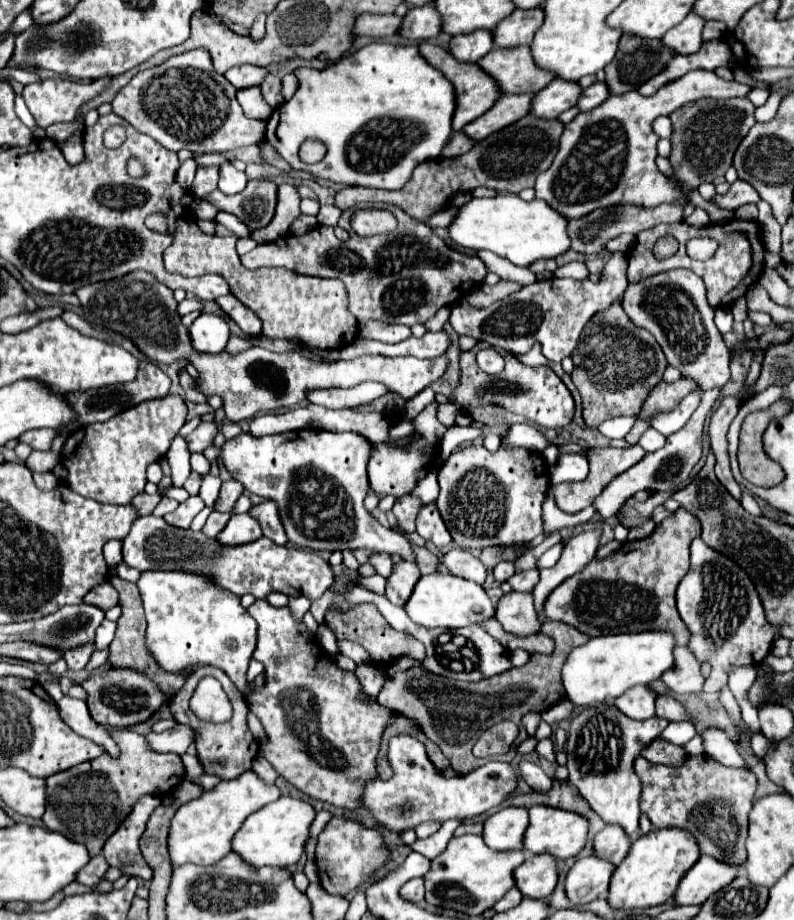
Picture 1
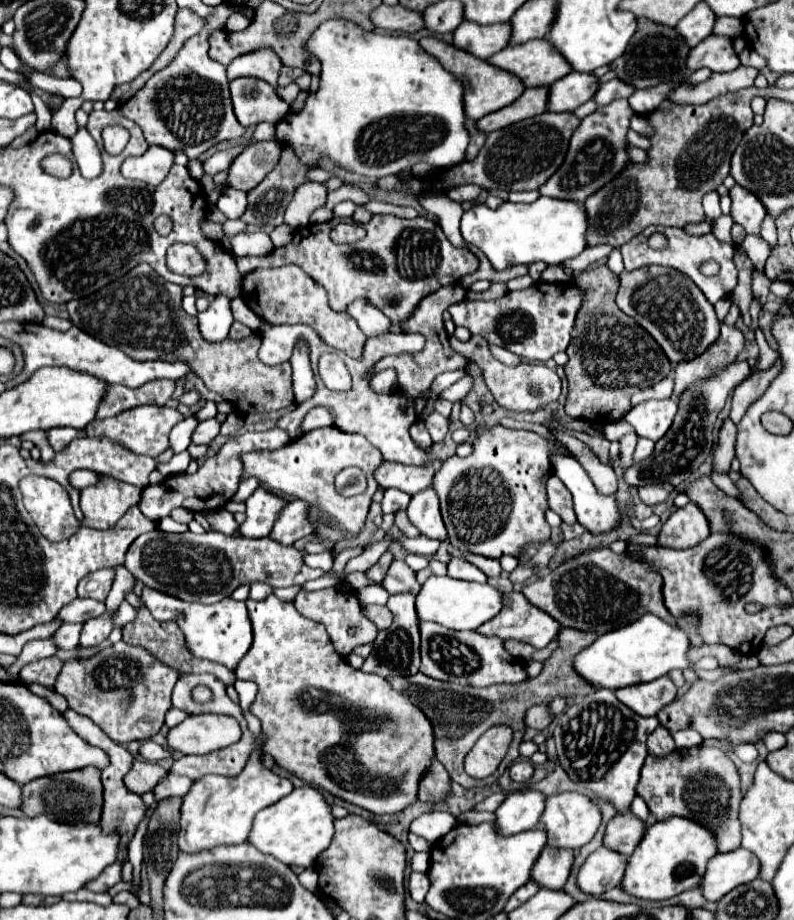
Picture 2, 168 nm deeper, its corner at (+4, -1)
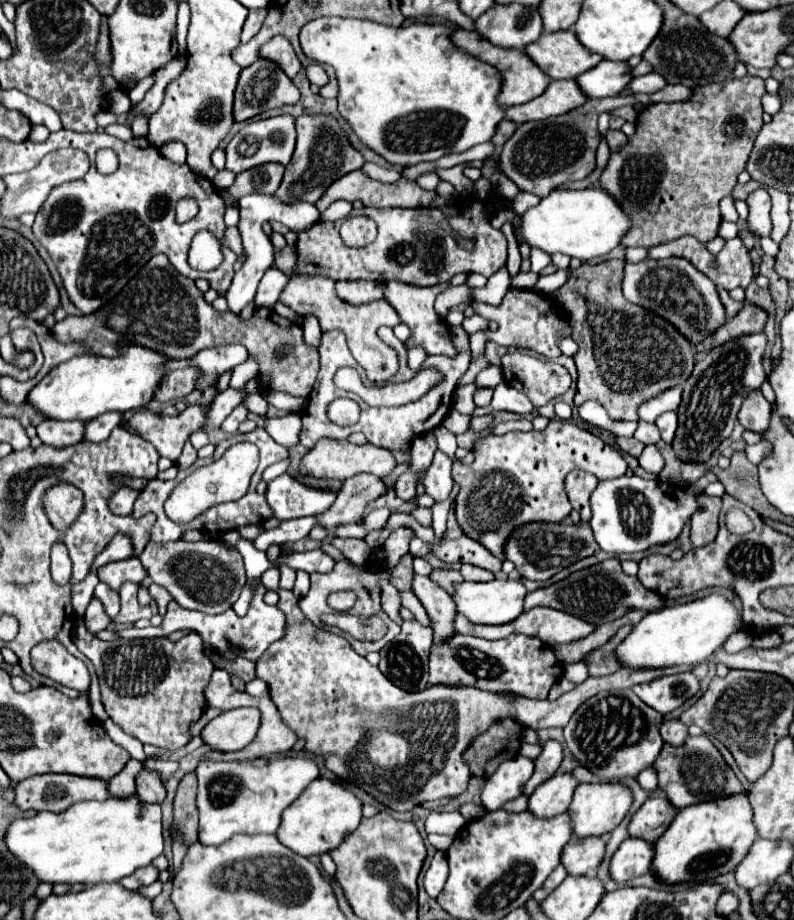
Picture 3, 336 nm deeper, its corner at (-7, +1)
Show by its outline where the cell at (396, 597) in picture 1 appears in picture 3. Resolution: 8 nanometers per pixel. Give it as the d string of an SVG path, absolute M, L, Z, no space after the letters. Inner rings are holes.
M403 621L401 633L397 639L391 643L391 647L385 647L381 651L381 663L379 669L383 675L397 687L409 693L423 691L427 687L427 663L429 663L429 653L431 653L431 643L433 643L433 631L419 621Z

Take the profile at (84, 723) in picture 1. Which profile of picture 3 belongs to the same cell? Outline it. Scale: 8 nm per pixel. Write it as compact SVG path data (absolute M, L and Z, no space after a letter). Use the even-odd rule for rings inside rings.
M131 759L125 769L121 773L117 773L111 781L109 781L109 793L115 797L127 797L135 793L135 777L137 773L143 769L141 761Z

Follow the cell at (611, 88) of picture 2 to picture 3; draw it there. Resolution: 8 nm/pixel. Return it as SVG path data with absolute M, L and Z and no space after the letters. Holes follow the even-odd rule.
M653 71L649 75L643 75L643 77L635 77L631 83L629 83L629 91L631 93L655 93L655 91L661 91L661 87L665 87L667 81L661 73Z

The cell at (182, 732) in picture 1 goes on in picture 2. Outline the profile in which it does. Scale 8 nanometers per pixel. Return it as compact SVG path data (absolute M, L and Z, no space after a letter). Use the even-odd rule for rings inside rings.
M190 715L166 735L170 749L184 755L204 755L240 739L240 725L228 715Z

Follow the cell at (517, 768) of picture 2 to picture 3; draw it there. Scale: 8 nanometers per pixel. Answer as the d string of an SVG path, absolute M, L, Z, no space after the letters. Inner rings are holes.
M511 759L509 763L501 763L497 771L485 779L481 791L481 805L487 811L499 811L507 801L519 797L523 791L521 787L533 775L533 761L531 759Z

